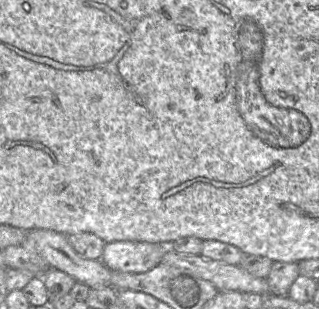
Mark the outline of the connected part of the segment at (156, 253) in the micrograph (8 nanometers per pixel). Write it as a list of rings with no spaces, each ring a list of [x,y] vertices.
[[[115,241],[105,243],[100,260],[111,271],[144,273],[161,263],[172,243]]]

